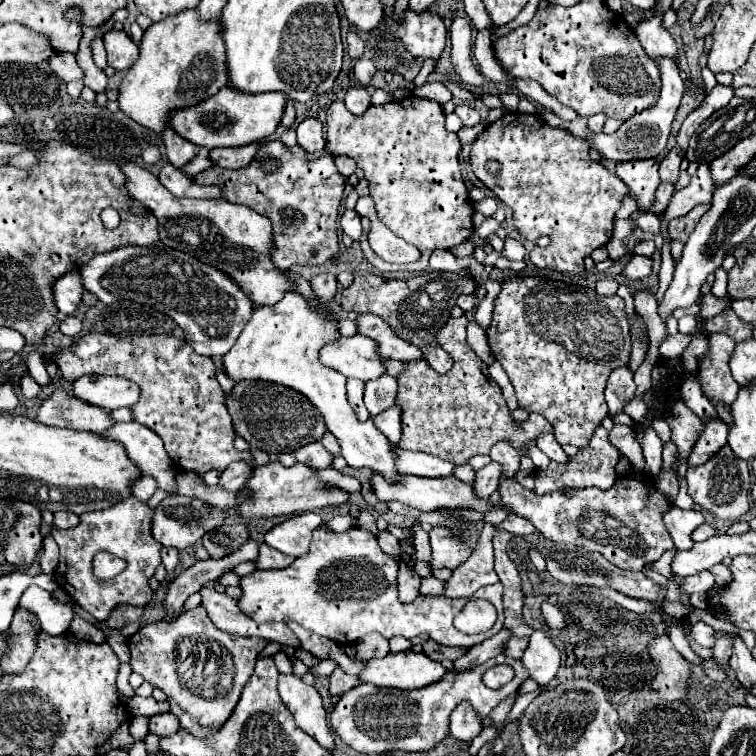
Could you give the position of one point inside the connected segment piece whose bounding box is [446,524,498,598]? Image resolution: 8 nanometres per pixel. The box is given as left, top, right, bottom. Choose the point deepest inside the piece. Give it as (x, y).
(477, 571)

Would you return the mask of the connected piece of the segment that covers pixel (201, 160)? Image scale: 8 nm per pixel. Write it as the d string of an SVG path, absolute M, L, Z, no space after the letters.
M200 148L196 160L192 160L192 164L190 164L188 168L184 168L184 172L186 172L188 176L194 176L194 174L198 174L200 170L206 170L206 168L210 168L210 166L214 166L212 160L210 160L210 150Z

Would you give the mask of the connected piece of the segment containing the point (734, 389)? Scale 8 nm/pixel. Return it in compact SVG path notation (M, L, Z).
M710 334L708 342L710 342L710 350L708 356L700 358L702 366L698 366L698 382L702 384L702 390L708 398L716 398L722 400L724 404L732 404L740 390L740 384L732 380L728 368L728 360L736 342L724 334Z

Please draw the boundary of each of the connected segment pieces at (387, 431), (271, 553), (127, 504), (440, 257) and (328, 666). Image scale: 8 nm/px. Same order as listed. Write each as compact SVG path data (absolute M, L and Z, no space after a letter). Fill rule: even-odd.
M394 404L386 412L378 414L374 418L374 424L380 428L380 432L384 432L384 436L390 440L390 444L396 446L402 436L402 408L400 408L400 404Z
M262 544L260 546L260 556L256 560L256 566L260 570L272 570L272 568L278 568L280 570L280 568L288 568L292 562L294 562L292 556L286 556L282 552L270 548L268 544Z
M132 498L114 504L112 508L106 508L102 512L82 514L80 524L72 530L52 528L50 536L60 546L60 564L54 572L54 578L60 588L64 588L72 596L72 600L80 604L86 612L90 612L96 620L108 620L118 604L146 606L152 598L148 580L154 576L154 570L162 564L160 544L156 544L152 536L152 516L154 510L148 504L140 502L138 498ZM100 550L108 550L114 556L124 558L128 562L128 568L113 579L98 582L92 576L92 558Z
M436 250L436 252L430 256L430 268L434 268L434 270L444 270L444 272L470 274L469 269L463 268L458 264L458 260L456 260L448 250Z
M320 660L316 666L310 668L310 672L316 674L316 676L330 676L334 668L336 668L336 662L334 660Z

